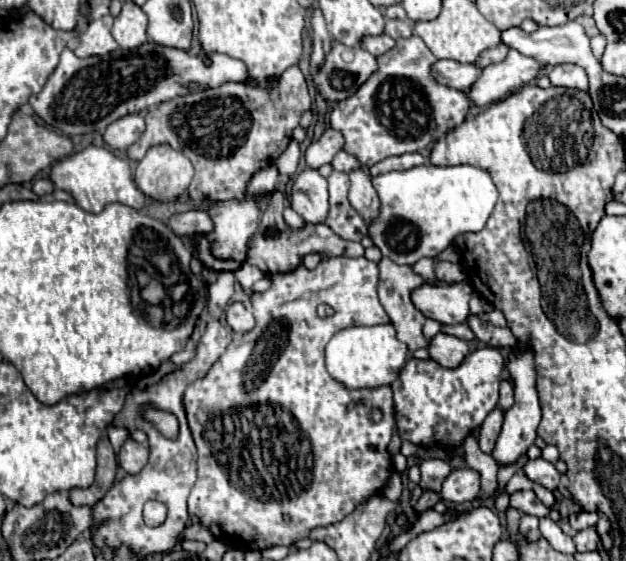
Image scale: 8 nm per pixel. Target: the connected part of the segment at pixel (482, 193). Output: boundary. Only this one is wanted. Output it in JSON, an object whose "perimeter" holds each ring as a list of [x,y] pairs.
{"perimeter":[[[422,165],[406,171],[390,171],[372,177],[380,199],[380,213],[370,221],[368,237],[384,257],[398,265],[414,265],[422,257],[440,255],[456,235],[480,231],[498,199],[496,185],[488,171],[456,165]]]}

